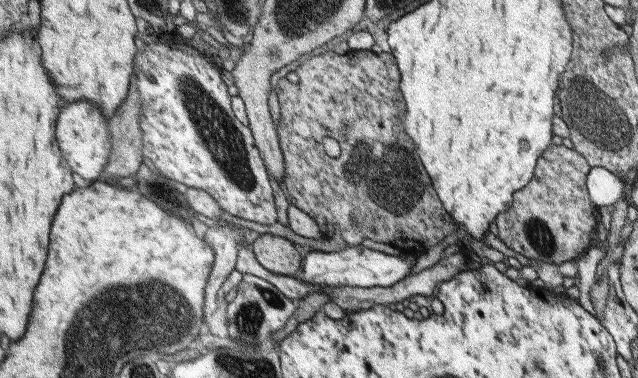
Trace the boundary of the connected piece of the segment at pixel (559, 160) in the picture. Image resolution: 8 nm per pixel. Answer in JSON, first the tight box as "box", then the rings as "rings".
{"box":[496,146,598,265],"rings":[[[552,146],[552,154],[540,162],[540,178],[536,182],[529,182],[528,186],[520,192],[520,198],[516,198],[516,206],[511,206],[507,212],[500,213],[496,217],[498,238],[519,256],[528,259],[560,265],[568,260],[574,260],[582,254],[590,242],[592,232],[598,224],[596,218],[596,205],[590,200],[586,179],[590,172],[591,164],[588,164],[576,150],[570,150],[566,146]]]}

